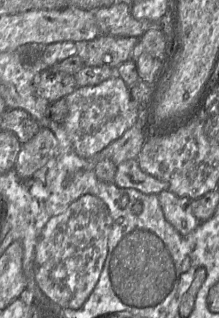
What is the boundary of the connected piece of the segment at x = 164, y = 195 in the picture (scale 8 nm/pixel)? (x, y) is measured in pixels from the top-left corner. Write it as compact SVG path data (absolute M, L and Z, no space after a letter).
M169 190L157 194L166 220L183 236L193 232L201 223L192 213L191 200Z

